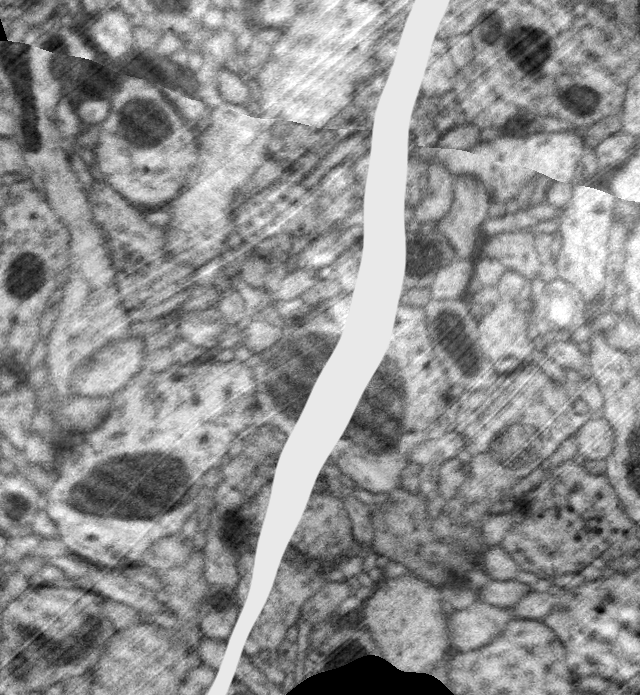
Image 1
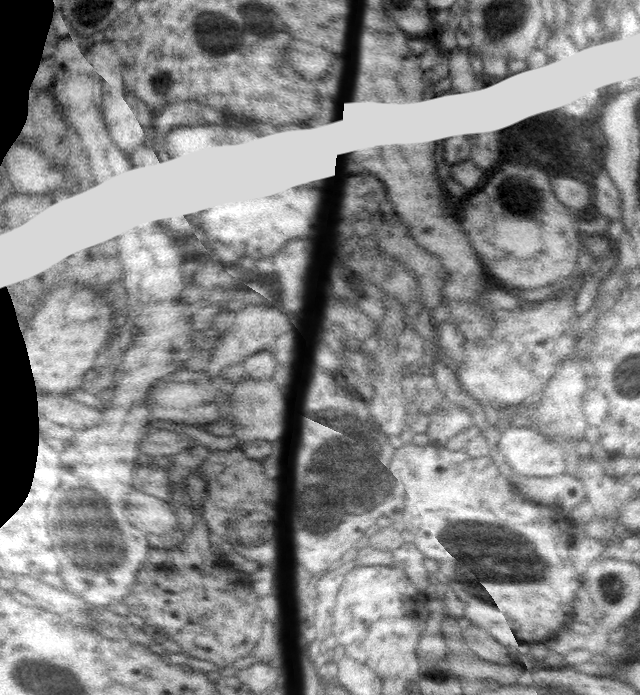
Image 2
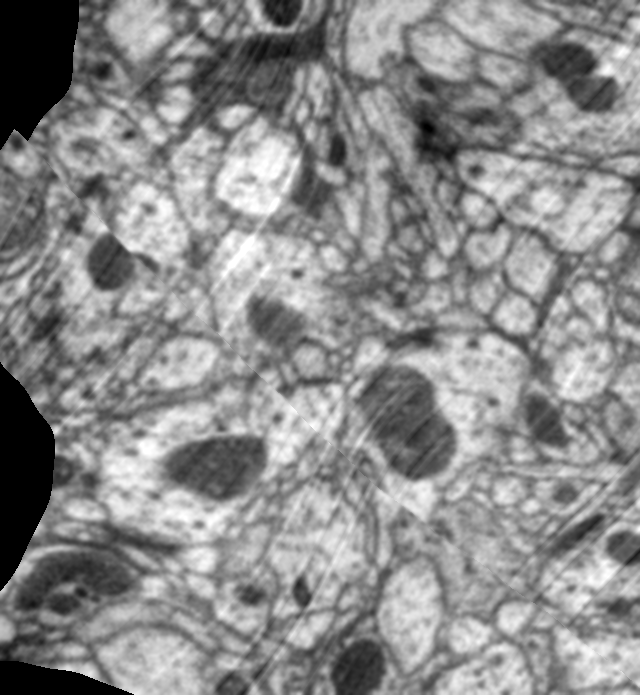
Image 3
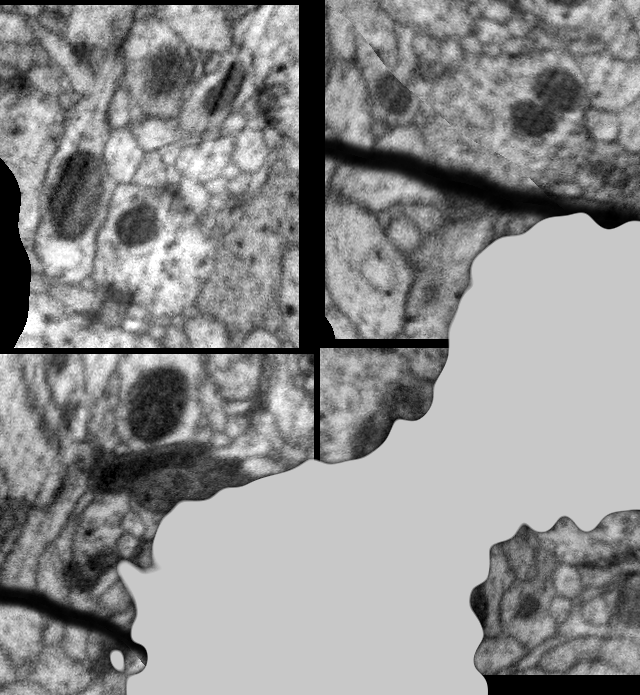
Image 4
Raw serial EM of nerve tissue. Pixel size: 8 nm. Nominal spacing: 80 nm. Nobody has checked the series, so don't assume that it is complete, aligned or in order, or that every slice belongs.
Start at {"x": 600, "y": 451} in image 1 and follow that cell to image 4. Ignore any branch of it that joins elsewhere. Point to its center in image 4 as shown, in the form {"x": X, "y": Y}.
{"x": 124, "y": 157}

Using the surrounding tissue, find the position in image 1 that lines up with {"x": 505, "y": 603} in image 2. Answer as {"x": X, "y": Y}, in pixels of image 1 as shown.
{"x": 122, "y": 533}

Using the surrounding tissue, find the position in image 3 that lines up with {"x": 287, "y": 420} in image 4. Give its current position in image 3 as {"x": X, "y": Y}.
{"x": 151, "y": 18}

